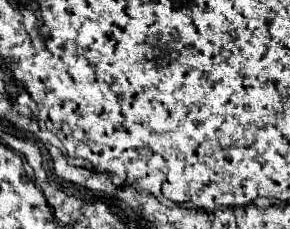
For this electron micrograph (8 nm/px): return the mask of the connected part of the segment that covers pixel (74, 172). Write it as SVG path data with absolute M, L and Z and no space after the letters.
M48 147L48 153L50 153L52 161L54 161L54 173L56 173L62 181L66 181L66 183L76 183L76 185L82 185L82 187L86 187L88 181L94 181L94 173L92 173L92 171L86 171L86 169L82 169L82 167L74 167L74 165L68 165L66 155L64 155L60 149Z

